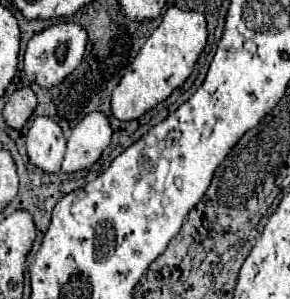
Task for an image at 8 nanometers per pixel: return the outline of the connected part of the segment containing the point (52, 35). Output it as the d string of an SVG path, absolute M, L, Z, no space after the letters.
M59 22L45 28L43 32L35 34L27 44L27 50L25 50L27 78L43 88L51 88L63 82L81 64L83 54L85 54L85 44L87 44L87 32L83 26L75 22Z

